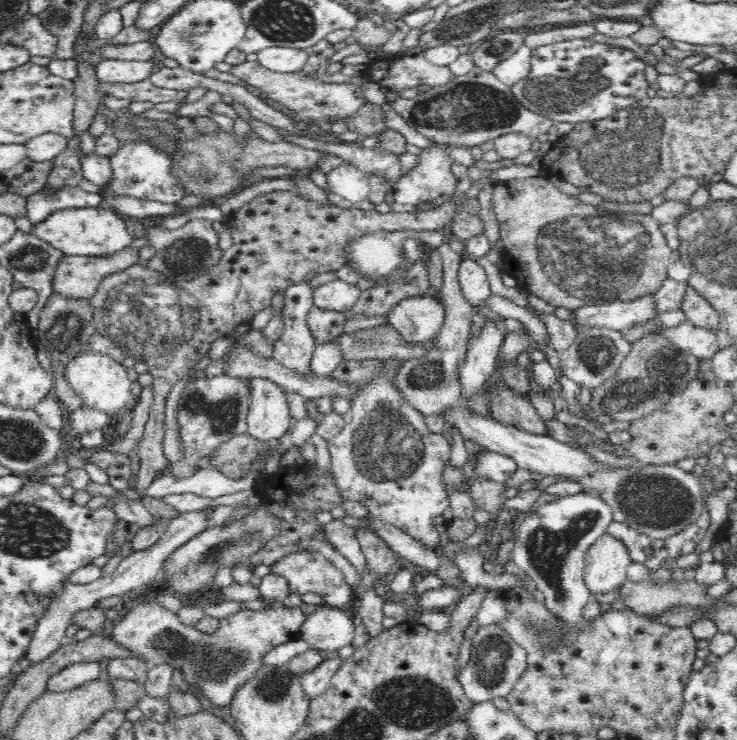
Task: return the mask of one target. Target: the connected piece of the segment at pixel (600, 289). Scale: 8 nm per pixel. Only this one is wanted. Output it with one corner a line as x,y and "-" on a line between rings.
534,177
524,180
508,180
493,184
492,212
499,224
499,234
502,244
502,260
504,261
503,271
513,276
517,281
518,288
542,298
544,302
556,308
565,308
569,311
578,310
584,306
592,305
595,302
614,301
628,302
642,298
646,294
654,294
664,283
667,276
667,264
673,258
672,249
664,238
664,233
660,230
660,222
652,215
639,213
602,212
594,206
586,205
573,195
560,191
554,184
546,178

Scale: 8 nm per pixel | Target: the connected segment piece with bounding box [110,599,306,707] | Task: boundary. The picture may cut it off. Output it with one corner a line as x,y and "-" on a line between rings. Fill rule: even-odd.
145,599
144,602
136,602
128,605
122,616
115,622
115,627
110,636
119,646
130,650
137,659
151,666
168,664
173,670
179,669
189,685
195,684
201,694
195,693
210,706
228,706
236,694
236,691
262,666
266,665
262,658
286,642
300,638
302,624
306,615
302,608
286,607
283,604
275,604
263,610
242,609
220,620
220,628
214,634
204,634
196,628
190,628
182,624
178,615
162,607
154,600

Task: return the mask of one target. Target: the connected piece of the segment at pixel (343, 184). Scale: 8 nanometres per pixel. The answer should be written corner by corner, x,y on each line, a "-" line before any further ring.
342,164
327,175
329,190
334,194
360,204
370,194
370,182
367,175
352,164

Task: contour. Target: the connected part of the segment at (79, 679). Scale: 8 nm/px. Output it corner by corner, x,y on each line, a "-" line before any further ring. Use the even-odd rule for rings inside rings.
87,661
73,663
48,678
48,692
68,692
96,680
105,673
104,663

